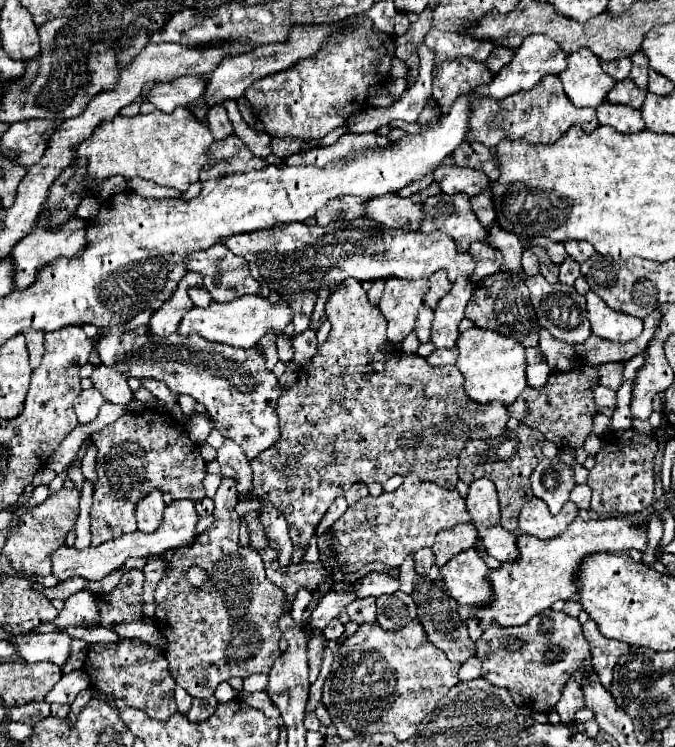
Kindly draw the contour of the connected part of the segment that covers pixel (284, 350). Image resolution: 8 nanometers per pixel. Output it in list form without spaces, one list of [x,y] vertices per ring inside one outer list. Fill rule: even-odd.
[[[278,334],[276,336],[276,348],[278,348],[280,360],[288,364],[292,360],[292,338],[286,334]]]

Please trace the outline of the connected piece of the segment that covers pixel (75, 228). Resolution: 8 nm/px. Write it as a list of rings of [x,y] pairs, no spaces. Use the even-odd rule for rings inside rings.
[[[80,218],[70,220],[70,224],[62,224],[62,228],[54,228],[54,232],[40,232],[38,226],[26,236],[22,238],[14,248],[12,248],[12,258],[14,258],[14,266],[16,266],[16,276],[14,276],[14,284],[16,288],[26,288],[36,280],[36,274],[42,266],[46,266],[48,262],[64,256],[64,258],[74,258],[82,254],[82,248],[86,248],[86,224]]]

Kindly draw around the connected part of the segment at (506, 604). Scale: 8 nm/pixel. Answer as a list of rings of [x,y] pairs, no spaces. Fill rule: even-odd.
[[[576,518],[560,536],[550,540],[542,540],[536,536],[522,534],[516,538],[518,560],[504,562],[496,570],[488,570],[490,586],[494,588],[494,596],[488,604],[476,606],[458,606],[458,616],[462,624],[468,624],[470,618],[476,618],[480,628],[486,630],[490,622],[496,622],[502,628],[522,626],[532,616],[550,608],[556,600],[574,600],[576,596],[576,572],[582,564],[584,556],[598,552],[628,552],[632,548],[644,552],[646,550],[646,524],[632,526],[628,518],[606,518],[606,520],[590,520],[584,522]]]

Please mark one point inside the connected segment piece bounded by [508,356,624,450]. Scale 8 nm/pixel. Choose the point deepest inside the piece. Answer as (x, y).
(562, 409)

